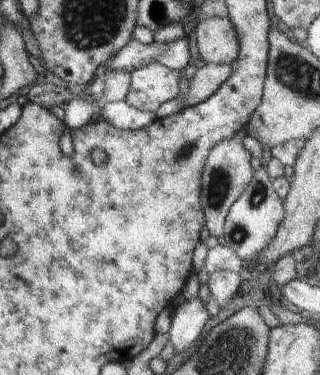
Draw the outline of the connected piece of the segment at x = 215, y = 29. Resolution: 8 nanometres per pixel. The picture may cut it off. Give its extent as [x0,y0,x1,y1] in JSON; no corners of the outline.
[193,18,238,64]

